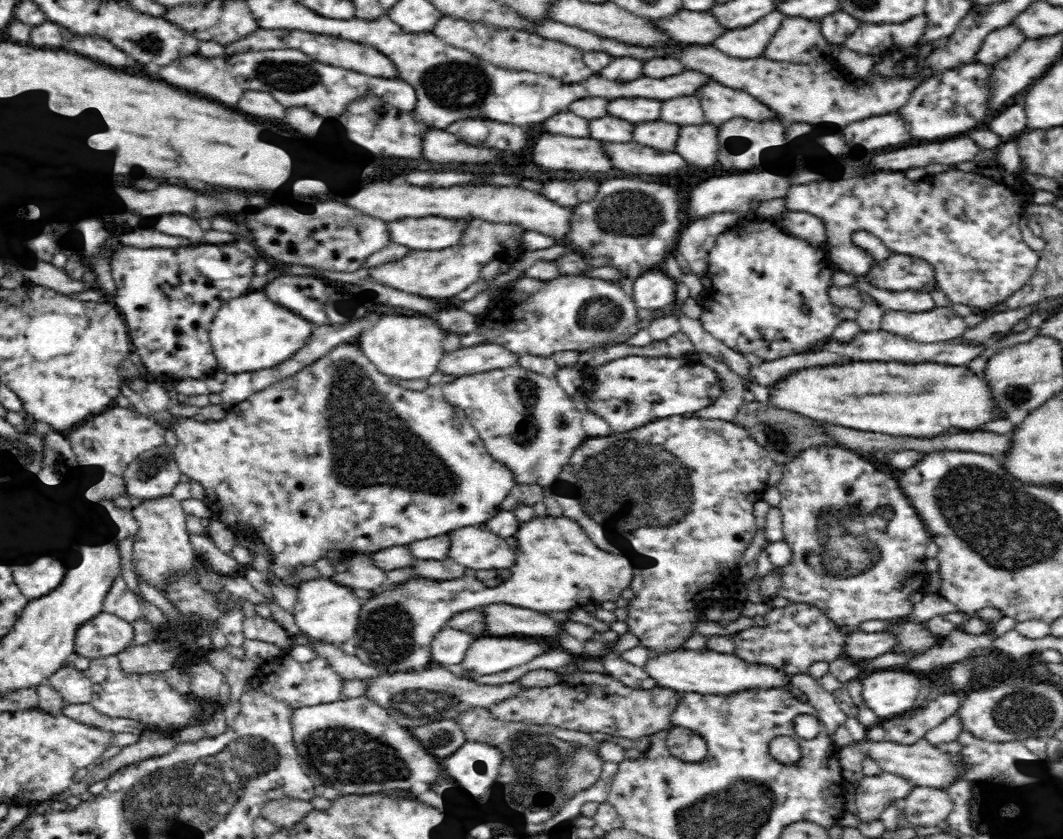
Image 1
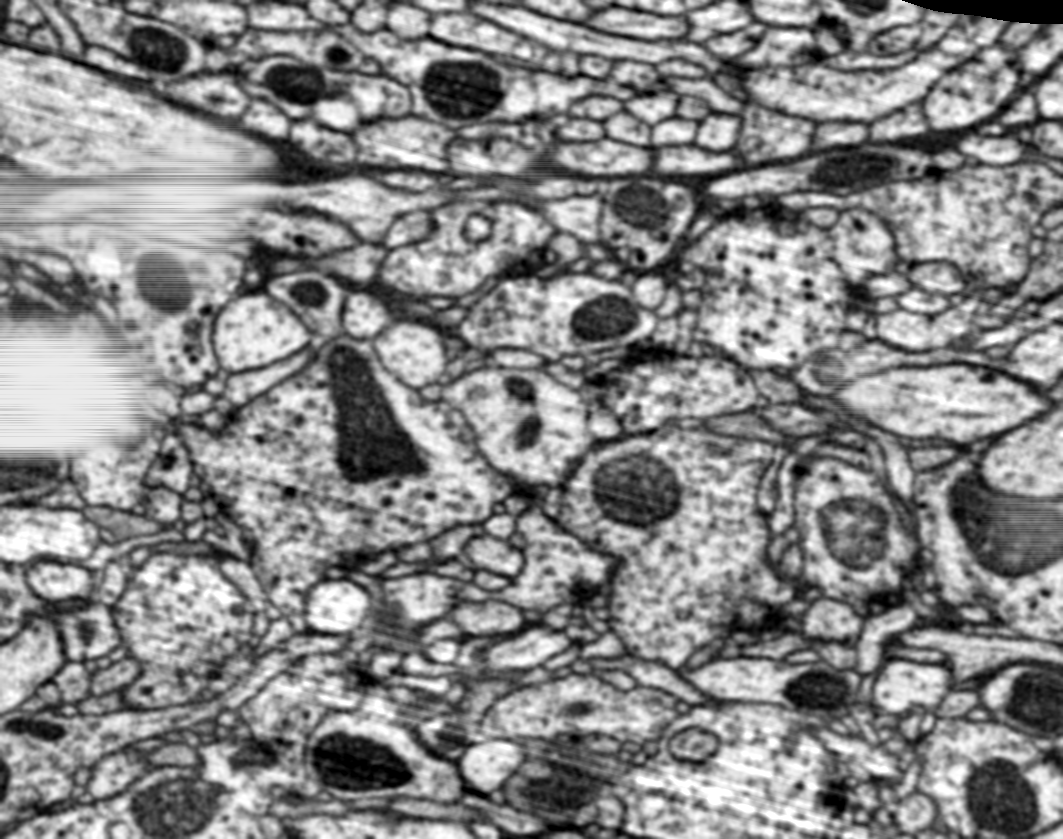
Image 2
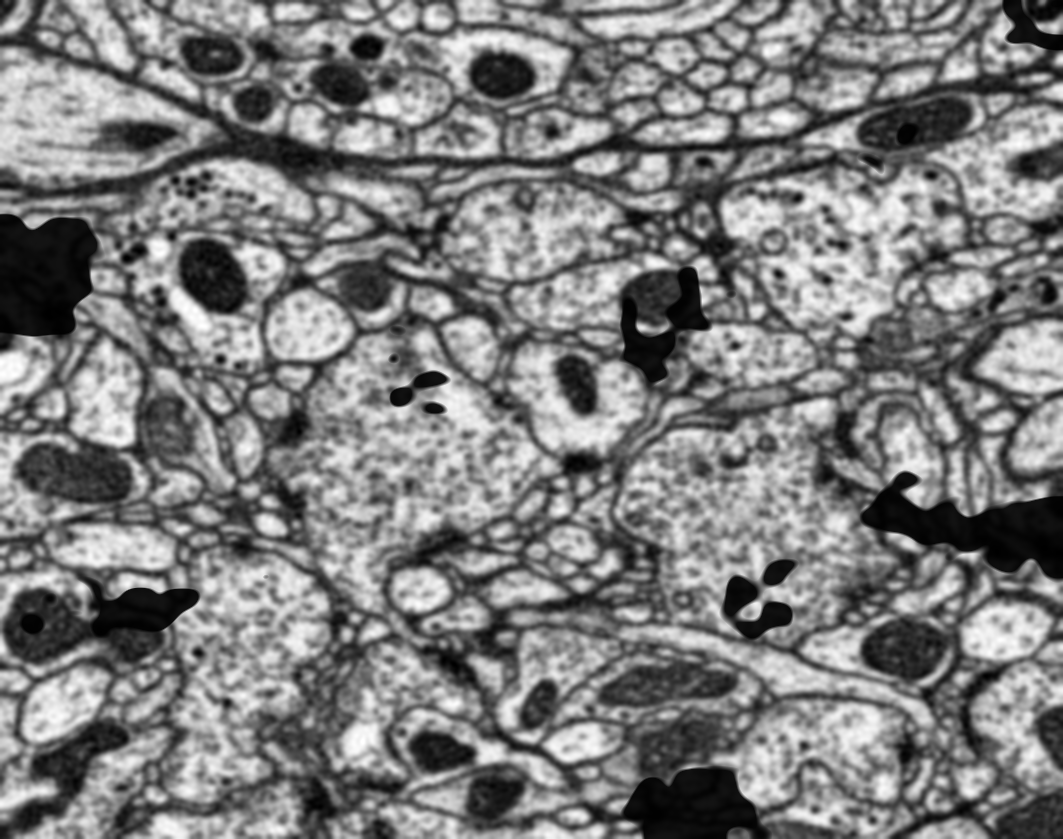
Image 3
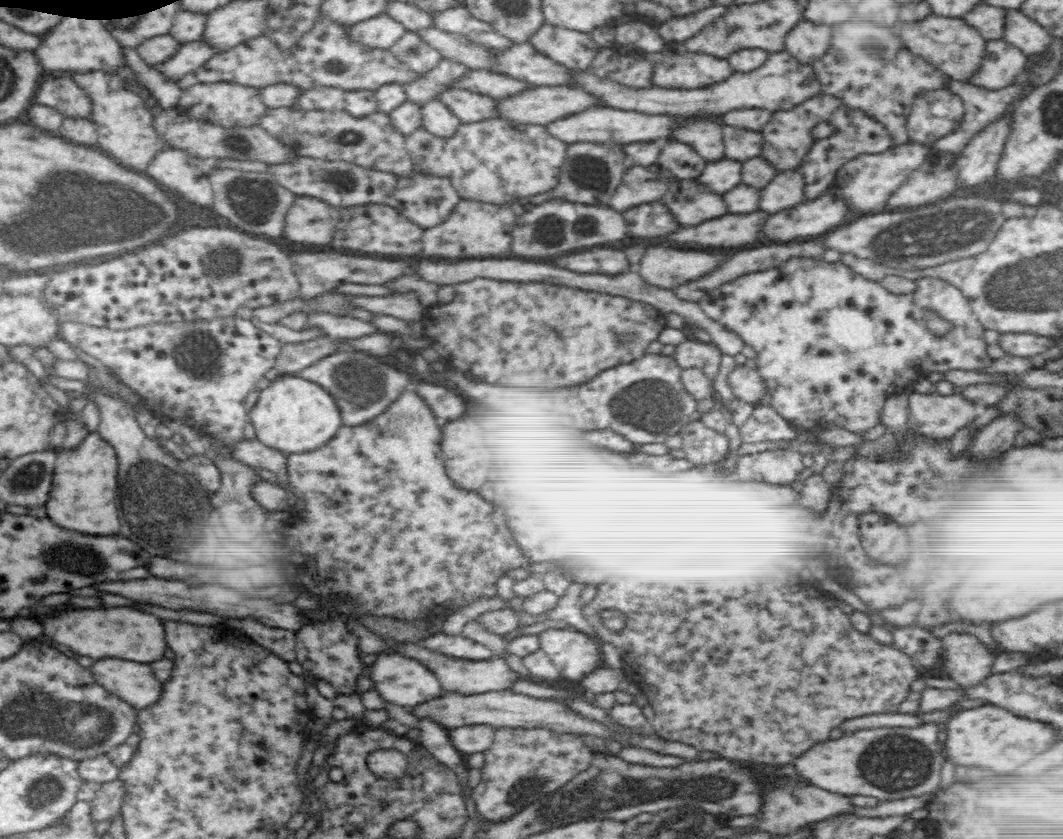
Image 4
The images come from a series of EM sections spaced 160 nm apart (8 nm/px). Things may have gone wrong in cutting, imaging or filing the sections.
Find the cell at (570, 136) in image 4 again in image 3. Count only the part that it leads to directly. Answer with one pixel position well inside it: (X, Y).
(700, 11)

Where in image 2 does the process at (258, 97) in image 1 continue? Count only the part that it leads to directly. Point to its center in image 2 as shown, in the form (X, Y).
(263, 119)

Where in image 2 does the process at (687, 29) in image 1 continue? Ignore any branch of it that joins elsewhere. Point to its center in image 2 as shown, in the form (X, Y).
(618, 22)

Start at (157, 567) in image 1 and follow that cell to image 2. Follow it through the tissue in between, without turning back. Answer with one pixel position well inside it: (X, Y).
(164, 506)

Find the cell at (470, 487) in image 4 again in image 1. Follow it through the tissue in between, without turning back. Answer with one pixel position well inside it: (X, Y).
(405, 348)

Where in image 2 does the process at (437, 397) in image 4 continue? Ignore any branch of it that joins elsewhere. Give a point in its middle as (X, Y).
(368, 318)

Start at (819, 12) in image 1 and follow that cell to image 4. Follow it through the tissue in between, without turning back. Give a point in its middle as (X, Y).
(782, 83)

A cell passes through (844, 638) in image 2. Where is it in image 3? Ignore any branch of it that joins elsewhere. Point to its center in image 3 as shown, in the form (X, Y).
(930, 565)

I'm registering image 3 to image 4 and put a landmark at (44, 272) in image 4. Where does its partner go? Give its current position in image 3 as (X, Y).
(50, 196)

